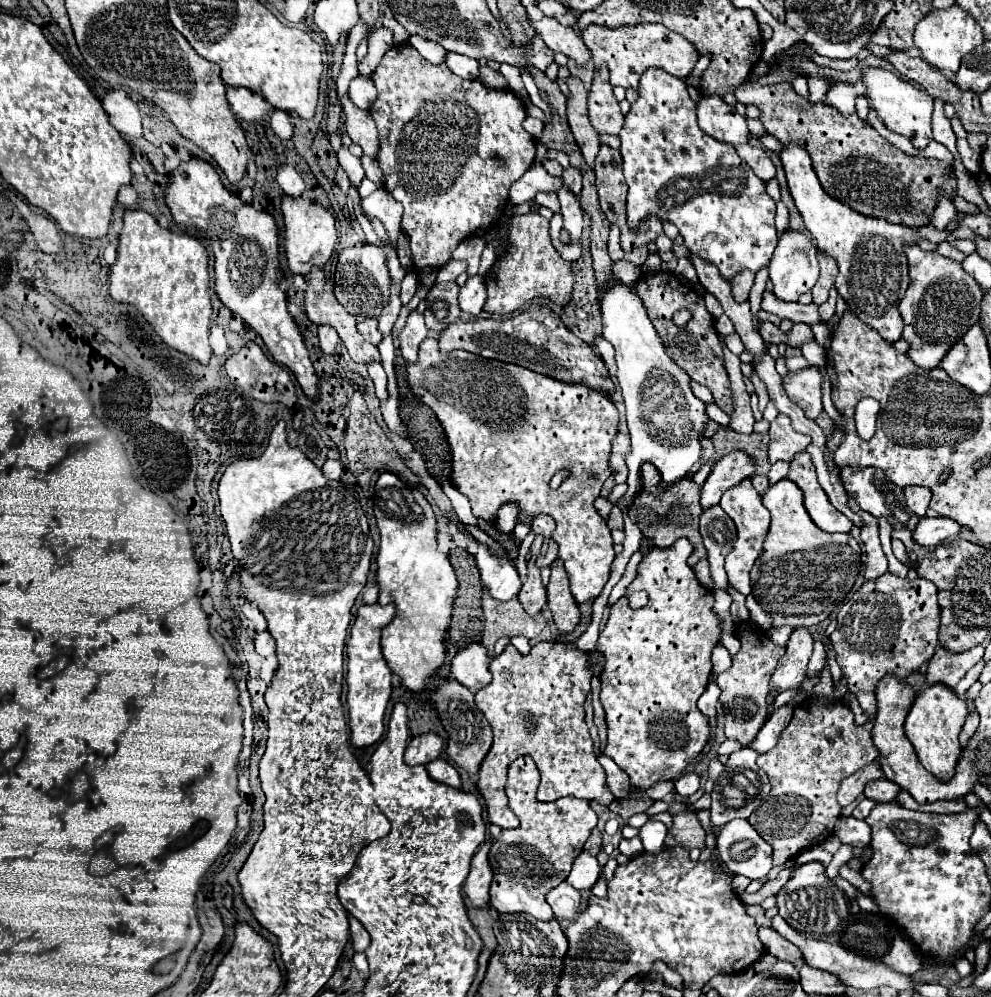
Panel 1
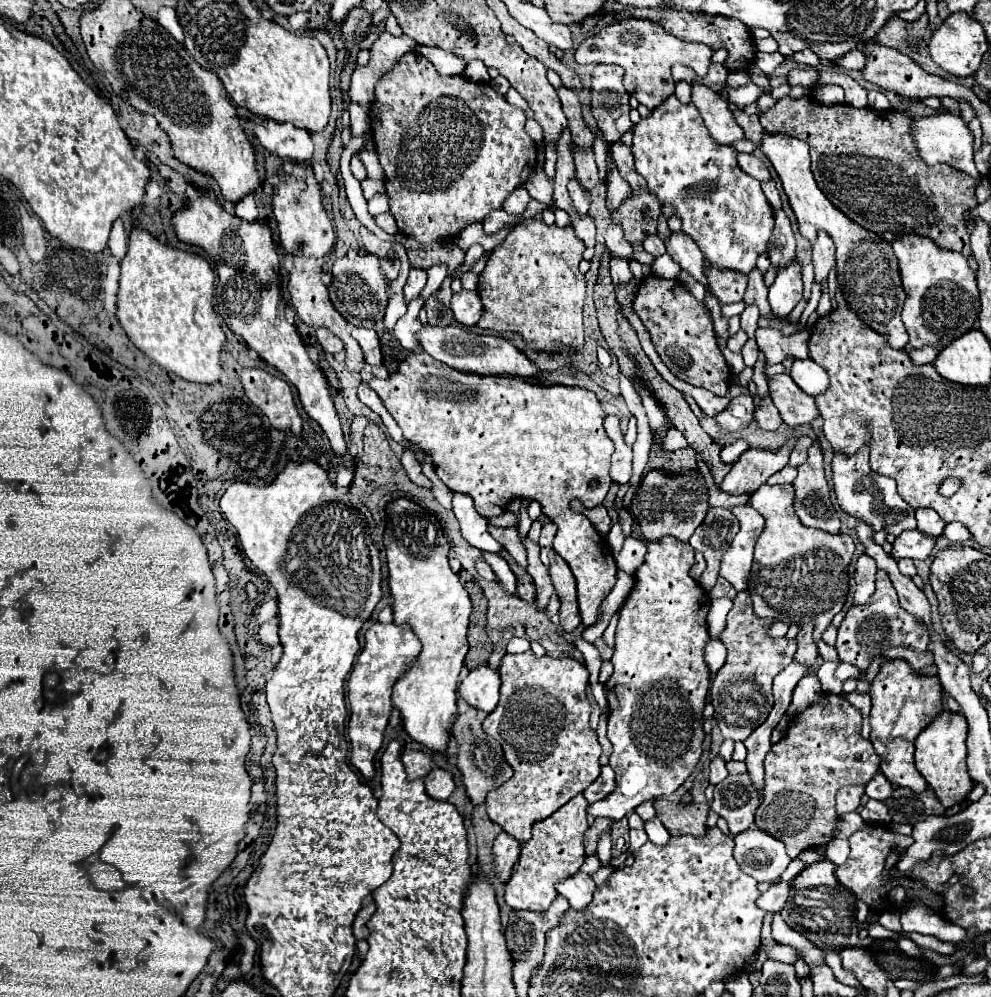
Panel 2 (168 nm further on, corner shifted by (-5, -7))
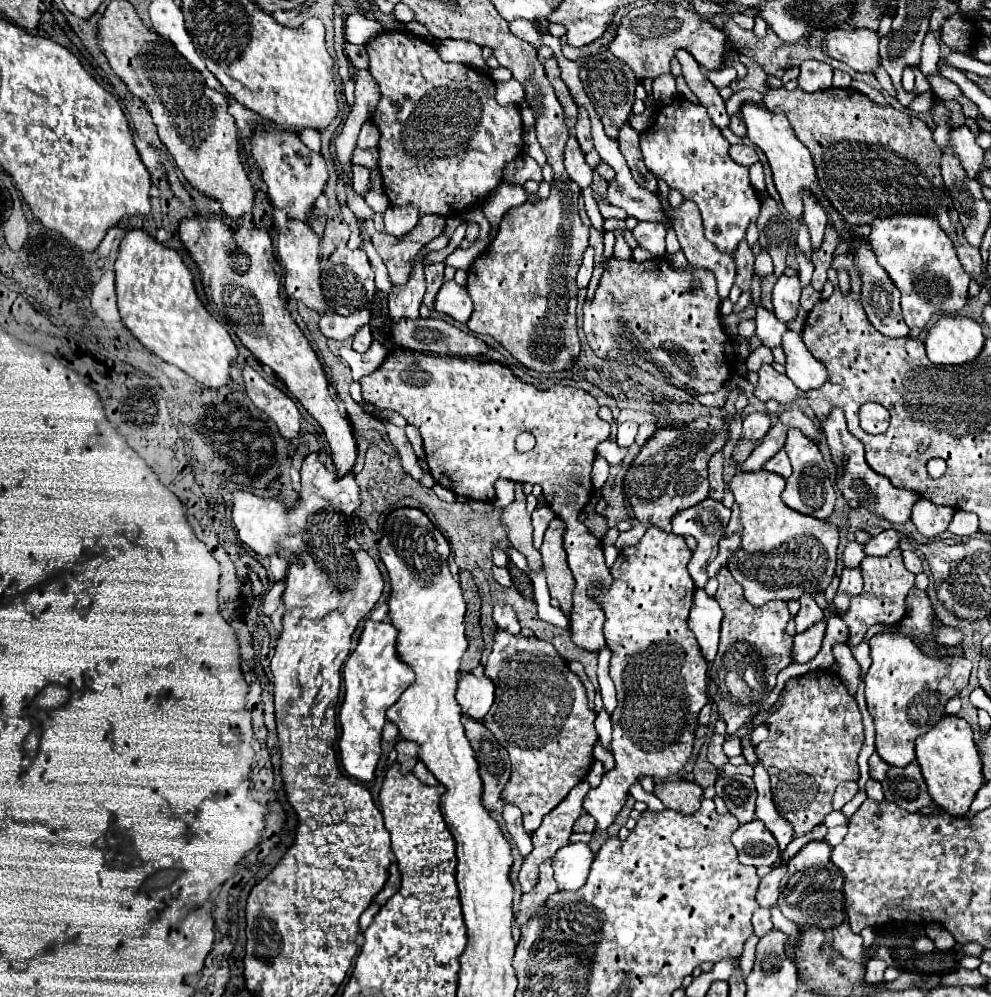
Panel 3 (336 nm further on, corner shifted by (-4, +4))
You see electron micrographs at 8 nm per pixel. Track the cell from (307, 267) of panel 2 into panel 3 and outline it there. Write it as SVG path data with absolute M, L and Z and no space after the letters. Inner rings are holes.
M288 219L284 227L278 227L278 257L284 265L284 289L290 299L302 301L308 307L324 313L326 303L320 291L320 259L318 259L318 235L302 221Z

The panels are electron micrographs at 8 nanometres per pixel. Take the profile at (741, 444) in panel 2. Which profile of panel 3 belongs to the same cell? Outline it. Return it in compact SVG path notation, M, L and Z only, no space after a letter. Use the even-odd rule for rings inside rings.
M750 413L744 417L744 433L742 437L744 439L750 439L750 441L758 441L762 439L768 429L770 429L770 417L766 413Z

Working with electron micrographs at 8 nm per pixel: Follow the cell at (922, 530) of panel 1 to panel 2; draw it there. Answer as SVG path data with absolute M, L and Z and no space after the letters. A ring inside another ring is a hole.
M909 530L909 532L901 532L897 536L897 540L893 542L893 550L891 556L893 558L913 558L913 560L925 560L929 558L933 546L935 546L937 538L935 536L927 536L919 530Z

